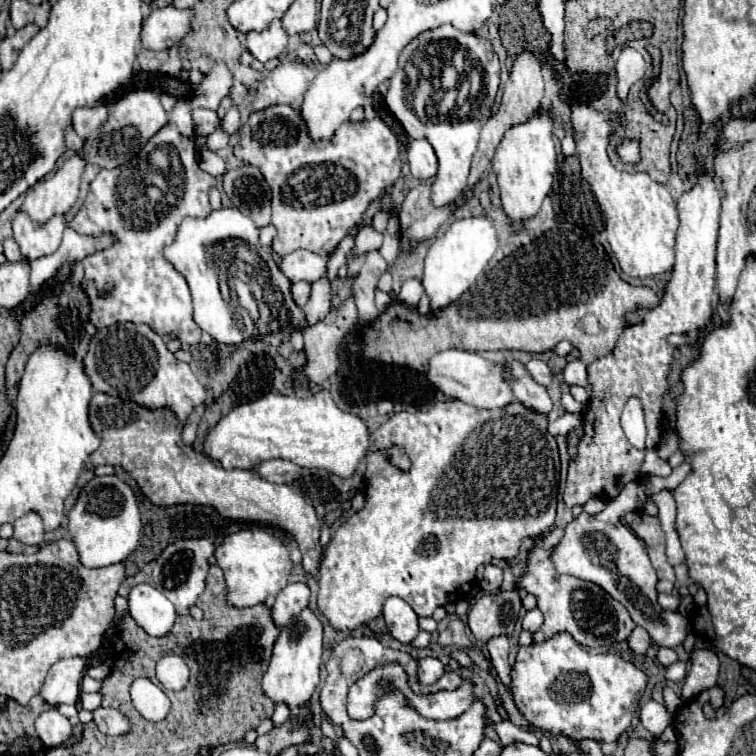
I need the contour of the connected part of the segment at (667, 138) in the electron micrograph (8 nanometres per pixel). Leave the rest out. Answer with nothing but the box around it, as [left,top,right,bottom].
[612,78,674,184]

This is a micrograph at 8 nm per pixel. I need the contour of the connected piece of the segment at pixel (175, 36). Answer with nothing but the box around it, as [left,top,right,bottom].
[142,6,192,50]

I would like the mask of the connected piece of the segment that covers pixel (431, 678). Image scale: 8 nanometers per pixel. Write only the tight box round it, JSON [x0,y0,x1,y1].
[418,658,444,684]

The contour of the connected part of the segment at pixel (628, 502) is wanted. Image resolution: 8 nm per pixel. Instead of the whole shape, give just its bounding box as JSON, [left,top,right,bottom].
[552,482,688,648]

